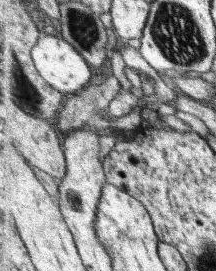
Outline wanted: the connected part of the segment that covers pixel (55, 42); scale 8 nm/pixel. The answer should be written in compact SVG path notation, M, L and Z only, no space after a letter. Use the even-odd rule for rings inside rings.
M43 34L33 53L39 73L61 93L71 96L92 80L92 66L60 35Z

